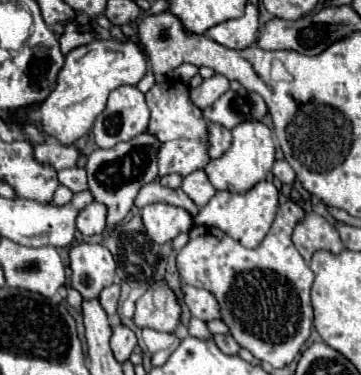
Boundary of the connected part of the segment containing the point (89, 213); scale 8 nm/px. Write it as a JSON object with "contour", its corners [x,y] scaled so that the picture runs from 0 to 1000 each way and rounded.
{"contour":[[[249,539],[211,576],[211,613],[222,613],[233,629],[283,624],[288,603],[294,603],[294,549],[277,539]]]}

